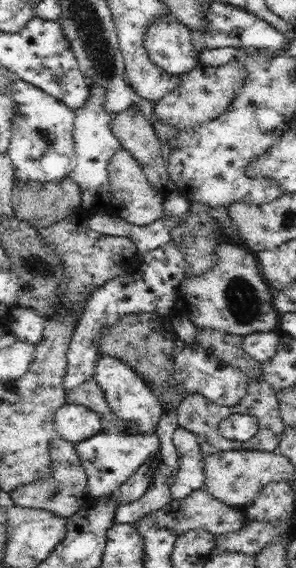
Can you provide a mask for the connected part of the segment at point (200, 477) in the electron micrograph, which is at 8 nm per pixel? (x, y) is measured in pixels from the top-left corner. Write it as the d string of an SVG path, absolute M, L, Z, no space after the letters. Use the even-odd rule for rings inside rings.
M178 427L173 435L173 442L178 448L180 467L174 475L171 485L172 499L184 499L204 483L203 457L201 446L194 433Z

